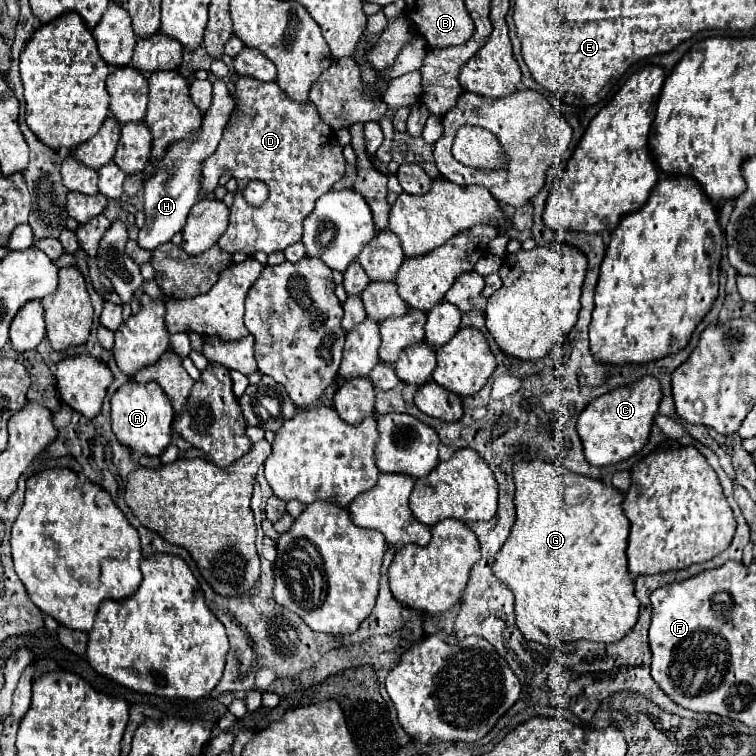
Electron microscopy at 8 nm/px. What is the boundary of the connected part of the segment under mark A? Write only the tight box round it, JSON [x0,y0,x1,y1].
[110,378,174,456]

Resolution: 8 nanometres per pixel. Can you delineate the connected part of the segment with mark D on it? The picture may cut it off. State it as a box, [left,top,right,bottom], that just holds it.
[199,78,346,256]

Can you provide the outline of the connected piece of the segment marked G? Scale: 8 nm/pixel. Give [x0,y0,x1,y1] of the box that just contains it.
[492,460,640,646]

